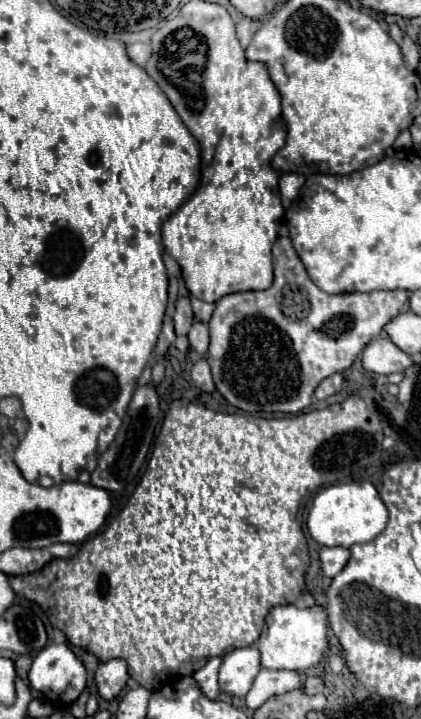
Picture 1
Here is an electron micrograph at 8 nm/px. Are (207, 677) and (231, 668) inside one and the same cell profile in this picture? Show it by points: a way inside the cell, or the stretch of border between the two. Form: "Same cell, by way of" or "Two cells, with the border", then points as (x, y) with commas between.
Two cells, with the border (222, 657), (222, 667), (219, 671), (219, 683), (221, 684), (223, 694)

